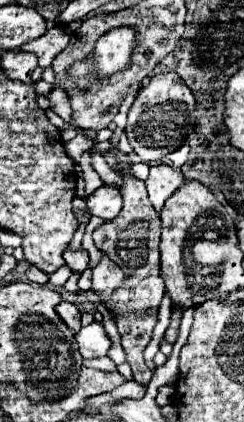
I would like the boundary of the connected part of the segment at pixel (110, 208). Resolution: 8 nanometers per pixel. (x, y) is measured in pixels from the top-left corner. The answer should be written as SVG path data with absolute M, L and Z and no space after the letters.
M102 186L86 198L86 206L92 216L102 220L112 220L122 208L122 196L116 186Z

